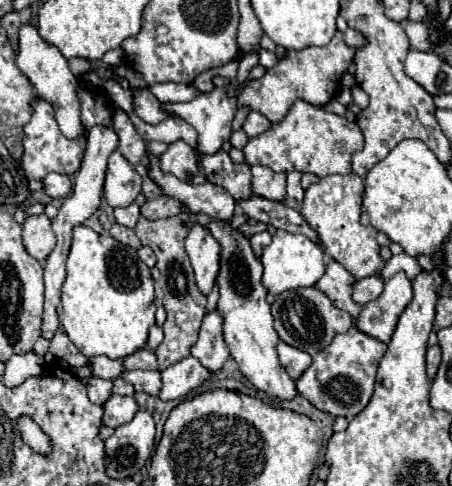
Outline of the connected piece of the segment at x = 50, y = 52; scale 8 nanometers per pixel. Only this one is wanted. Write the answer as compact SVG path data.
M24 24L20 28L20 42L18 42L18 56L16 56L16 64L18 68L28 76L28 80L32 82L36 94L50 102L54 112L56 112L56 122L62 130L62 134L66 138L80 138L80 136L86 136L86 130L82 126L82 120L80 120L80 100L76 96L76 86L78 86L78 80L76 76L70 72L68 68L68 62L64 56L60 56L60 50L46 44L36 26L32 24Z

